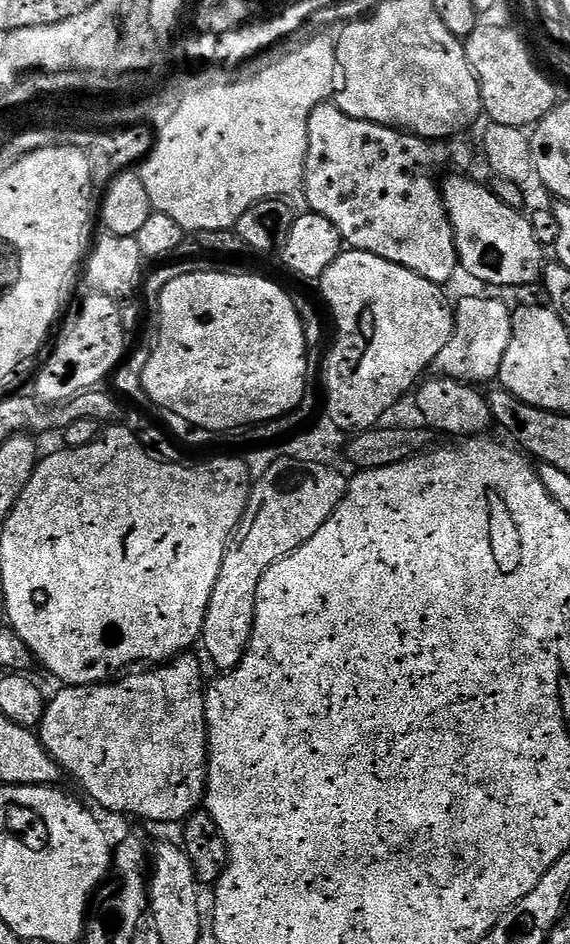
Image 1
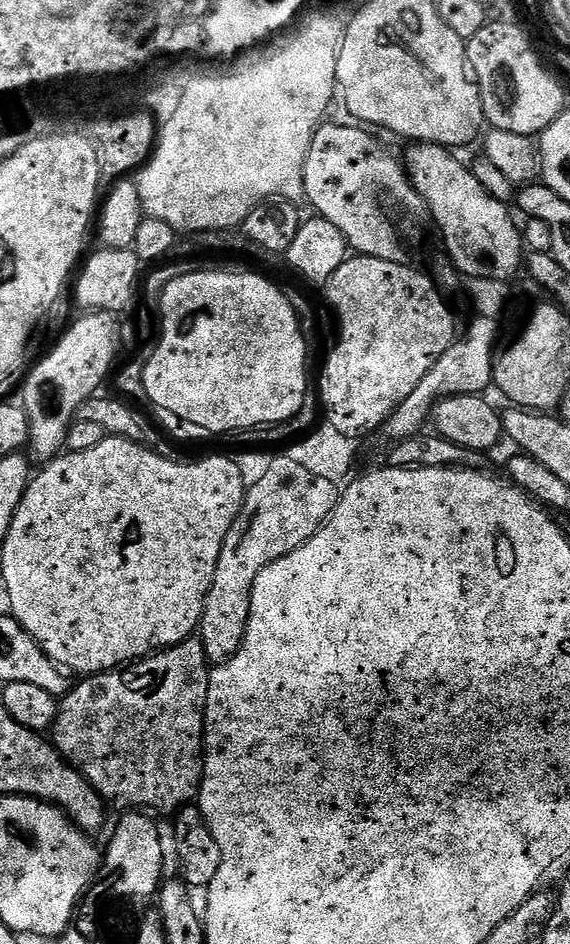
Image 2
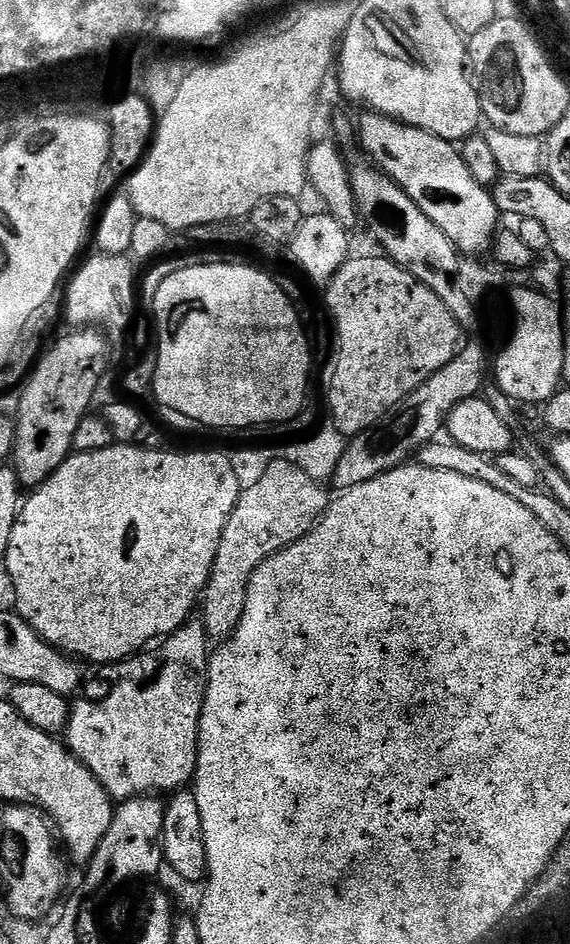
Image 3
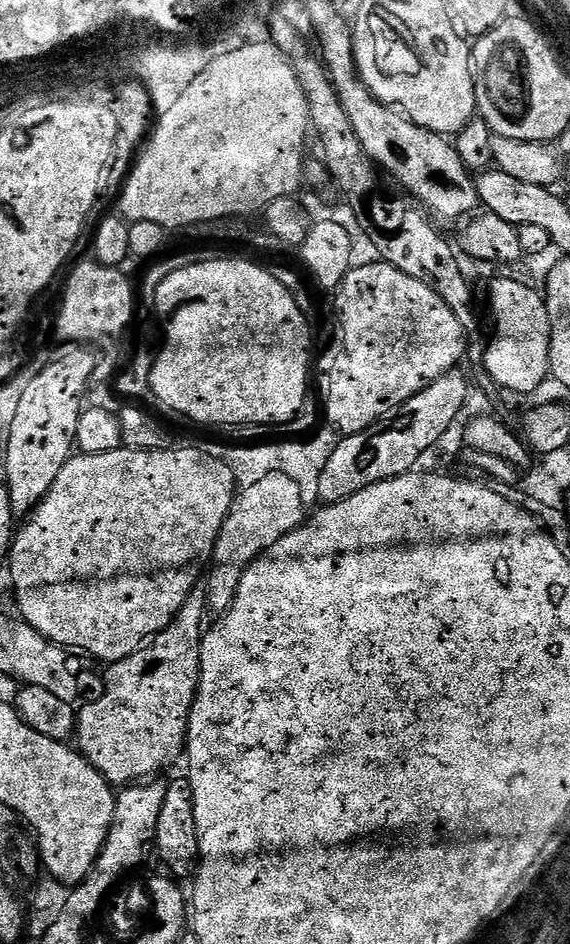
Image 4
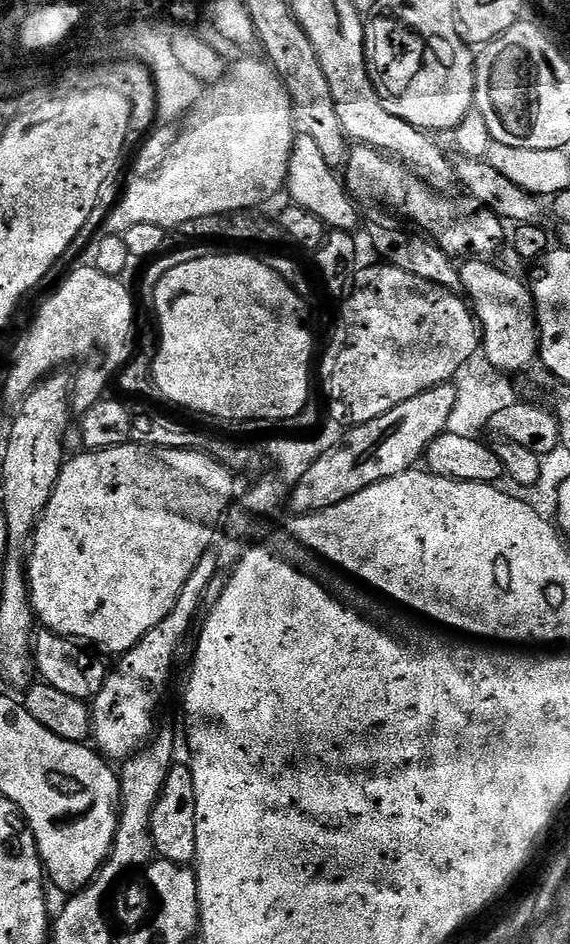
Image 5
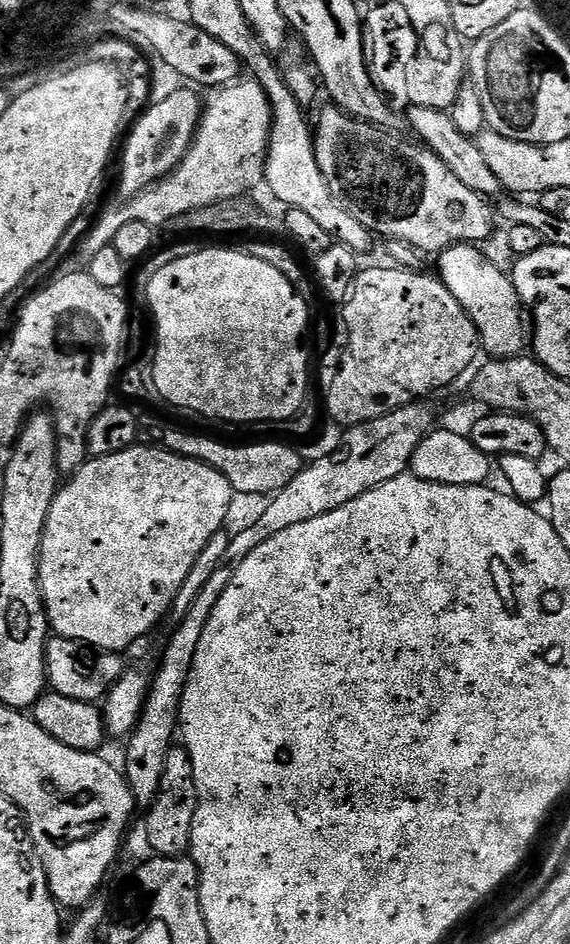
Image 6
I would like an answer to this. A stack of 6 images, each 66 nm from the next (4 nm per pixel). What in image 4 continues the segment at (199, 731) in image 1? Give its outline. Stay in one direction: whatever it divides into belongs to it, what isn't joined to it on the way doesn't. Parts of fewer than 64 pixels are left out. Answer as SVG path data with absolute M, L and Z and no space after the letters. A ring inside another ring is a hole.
M197 586L186 598L186 602L182 606L182 610L178 610L178 614L174 618L174 622L170 622L170 626L166 626L166 630L162 630L158 635L152 637L151 641L138 649L134 654L130 654L126 658L117 660L107 665L108 673L105 674L104 680L102 676L102 691L97 695L96 699L85 703L79 709L76 718L76 730L74 733L75 743L78 745L80 755L85 756L101 774L108 779L108 783L113 786L134 785L137 782L147 781L149 778L159 777L163 768L168 768L176 759L181 759L182 753L186 748L188 739L188 719L190 718L190 710L196 701L196 691L200 685L200 643L204 641L206 631L206 623L204 624L204 615L209 615L208 606L208 590L207 587Z

